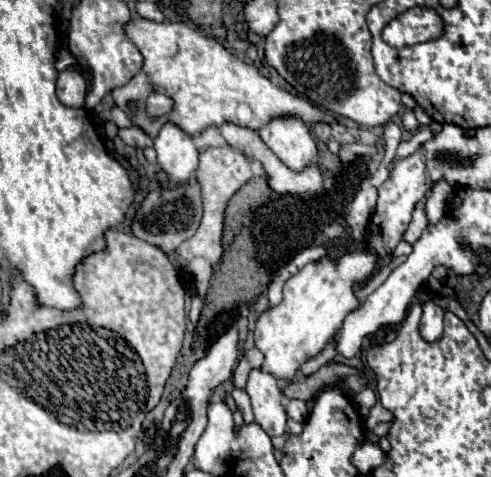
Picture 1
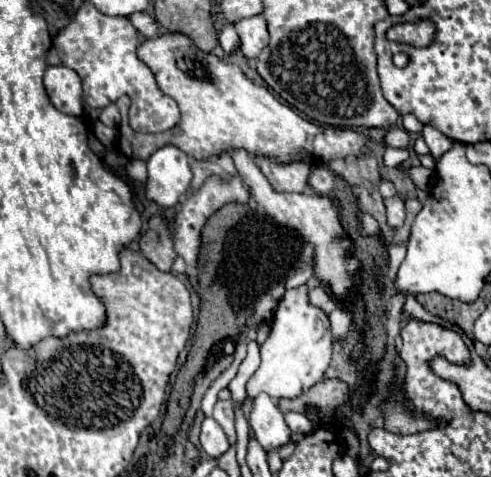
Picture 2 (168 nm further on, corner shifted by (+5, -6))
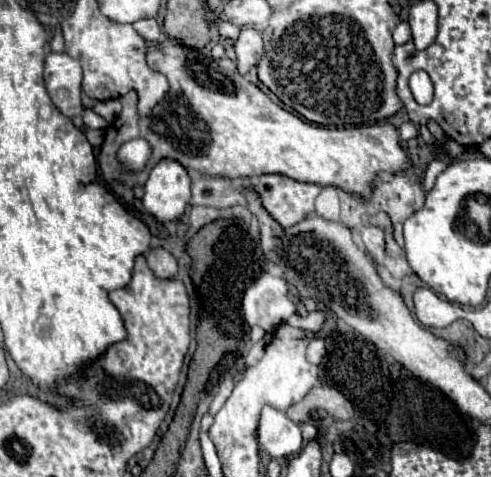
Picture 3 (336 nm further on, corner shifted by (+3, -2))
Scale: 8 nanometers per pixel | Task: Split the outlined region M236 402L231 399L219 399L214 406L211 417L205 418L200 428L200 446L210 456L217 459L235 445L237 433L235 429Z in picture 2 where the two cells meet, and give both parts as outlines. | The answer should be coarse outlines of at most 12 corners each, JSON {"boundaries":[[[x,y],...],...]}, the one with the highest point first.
{"boundaries":[[[219,399],[214,406],[214,418],[228,438],[235,445],[236,402]],[[214,418],[200,428],[200,446],[217,459],[229,450],[226,433]]]}

